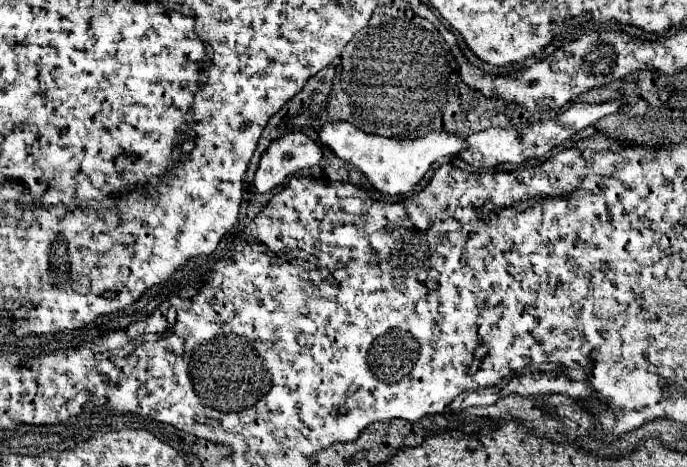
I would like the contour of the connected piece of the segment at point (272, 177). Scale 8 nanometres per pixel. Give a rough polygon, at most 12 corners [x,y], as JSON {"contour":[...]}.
{"contour":[[302,132],[274,140],[254,174],[256,192],[318,166],[322,150]]}

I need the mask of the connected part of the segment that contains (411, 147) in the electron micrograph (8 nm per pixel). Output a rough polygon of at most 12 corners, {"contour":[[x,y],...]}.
{"contour":[[352,124],[318,136],[380,194],[410,192],[434,160],[466,140],[432,132],[416,140],[368,136]]}

